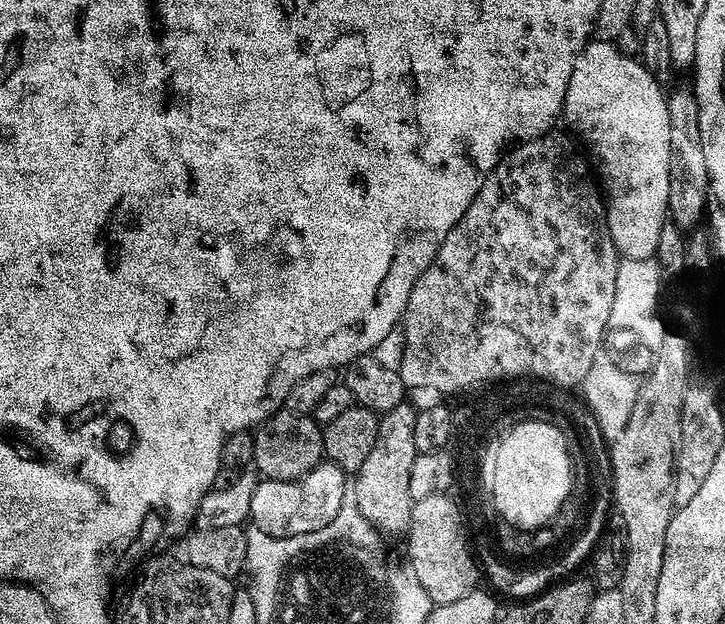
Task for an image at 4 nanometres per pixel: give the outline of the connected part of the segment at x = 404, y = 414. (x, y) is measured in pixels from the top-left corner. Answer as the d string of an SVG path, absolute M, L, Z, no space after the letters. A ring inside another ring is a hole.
M405 402L394 406L394 410L380 416L378 438L374 442L374 450L366 457L362 470L355 473L356 480L356 511L368 519L369 524L377 533L385 532L388 536L403 537L412 524L413 498L410 494L410 470L416 457L414 442L414 422L417 409Z

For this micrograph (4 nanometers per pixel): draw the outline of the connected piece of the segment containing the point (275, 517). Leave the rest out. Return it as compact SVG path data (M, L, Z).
M321 462L301 480L261 479L250 502L250 520L251 523L256 523L253 524L255 531L281 540L322 530L322 526L330 526L330 522L338 518L341 508L346 504L344 480L345 472L331 462Z

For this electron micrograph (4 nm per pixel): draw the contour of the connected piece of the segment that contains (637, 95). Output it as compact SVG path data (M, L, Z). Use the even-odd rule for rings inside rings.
M589 42L576 58L564 99L563 119L588 143L596 159L595 171L606 197L608 229L616 251L629 260L651 261L655 257L659 234L670 216L670 114L668 96L660 88L661 81L655 80L639 59L620 53L612 42Z

